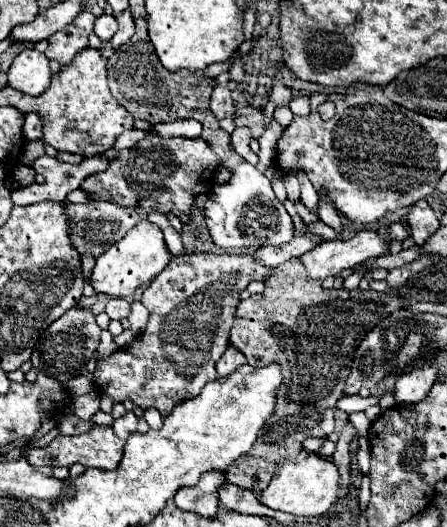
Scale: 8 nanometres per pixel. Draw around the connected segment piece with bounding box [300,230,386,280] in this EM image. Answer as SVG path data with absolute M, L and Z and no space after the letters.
M362 230L350 240L332 240L318 244L312 252L300 256L306 272L314 280L324 280L328 276L338 276L346 268L354 268L370 258L384 254L386 240L374 230Z

